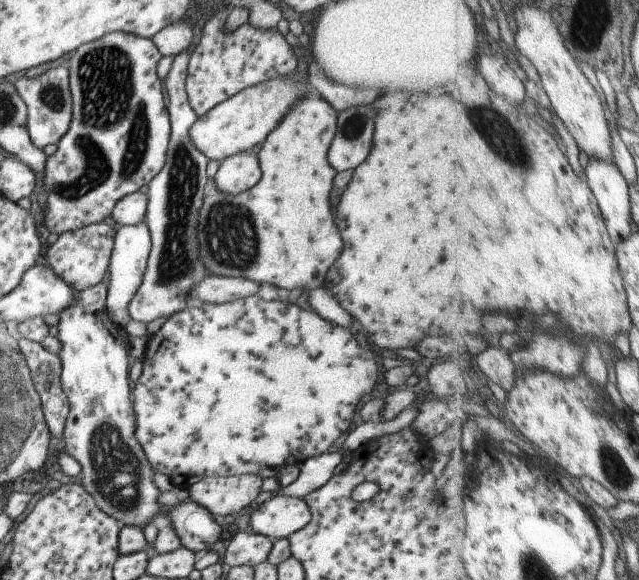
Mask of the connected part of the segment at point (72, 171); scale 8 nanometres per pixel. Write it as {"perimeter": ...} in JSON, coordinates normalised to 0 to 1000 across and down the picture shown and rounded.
{"perimeter":[[[177,55],[152,72],[133,76],[111,97],[108,145],[114,200],[108,224],[89,245],[86,266],[74,272],[67,297],[74,355],[64,386],[77,403],[86,400],[95,407],[130,390],[163,383],[163,378],[174,376],[174,366],[189,341],[214,331],[255,293],[266,243],[266,203],[255,141],[246,131],[252,97],[236,67],[192,55]]]}

